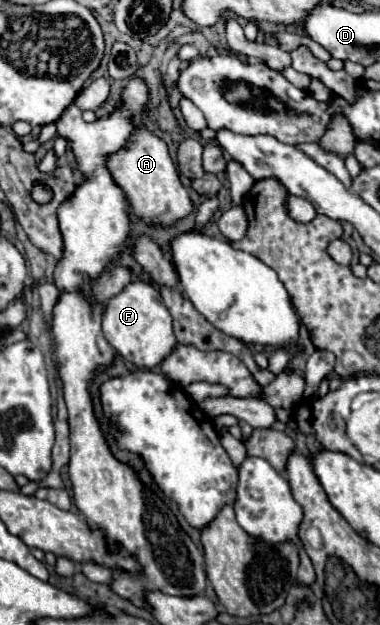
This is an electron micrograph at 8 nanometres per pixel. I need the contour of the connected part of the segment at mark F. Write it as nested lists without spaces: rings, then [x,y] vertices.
[[[143,281],[129,283],[119,295],[107,301],[107,309],[103,313],[103,335],[123,359],[131,361],[139,369],[157,367],[177,345],[171,313],[163,305],[159,289]]]

